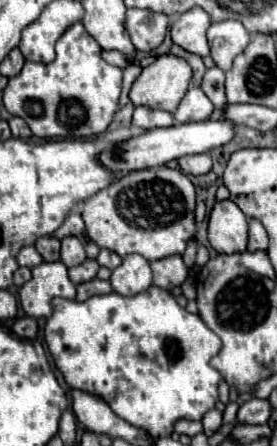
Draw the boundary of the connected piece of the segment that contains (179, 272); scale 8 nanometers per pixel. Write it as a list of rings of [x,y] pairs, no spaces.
[[[168,256],[162,260],[150,262],[154,272],[154,284],[166,292],[172,292],[172,288],[180,286],[188,278],[188,268],[182,262],[182,256]]]

